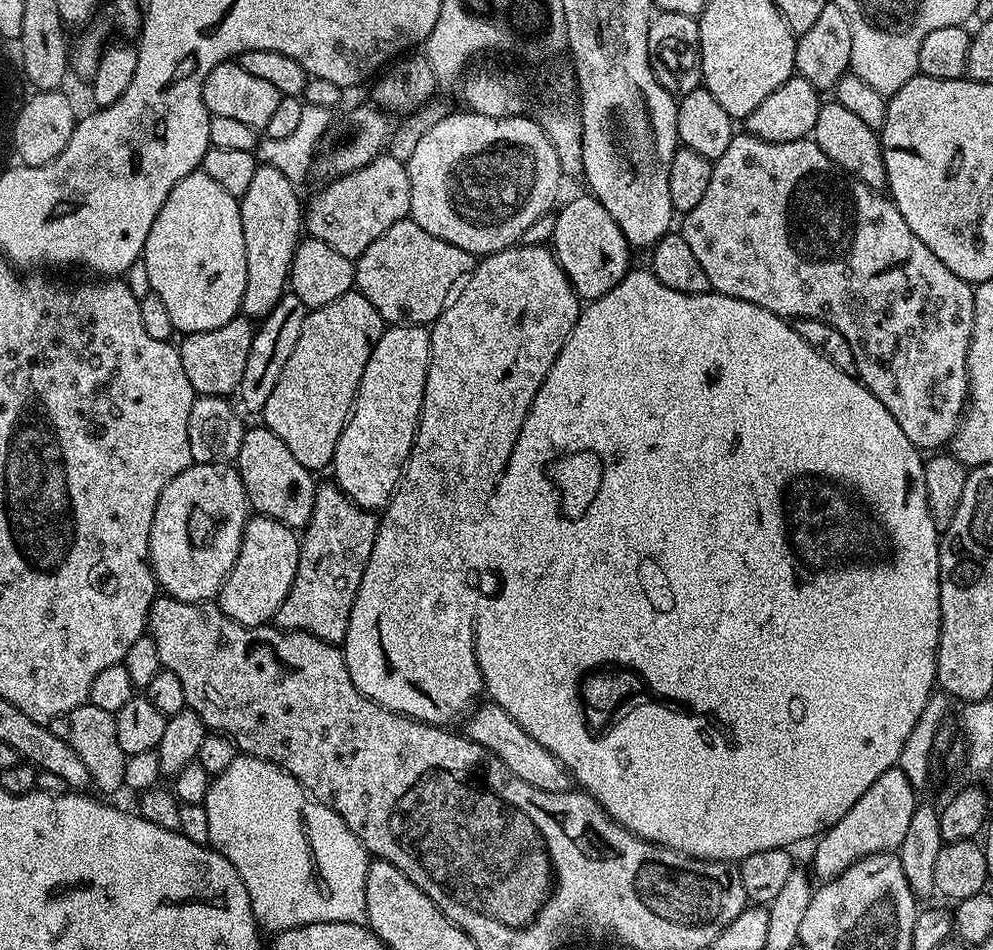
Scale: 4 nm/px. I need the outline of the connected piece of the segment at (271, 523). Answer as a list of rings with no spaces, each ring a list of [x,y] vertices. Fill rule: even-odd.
[[[259,514],[249,519],[242,534],[242,546],[238,550],[238,558],[220,588],[218,607],[234,622],[257,628],[260,624],[268,624],[275,617],[276,611],[282,606],[286,594],[290,594],[294,574],[298,570],[301,537],[293,529],[287,528],[280,520]]]

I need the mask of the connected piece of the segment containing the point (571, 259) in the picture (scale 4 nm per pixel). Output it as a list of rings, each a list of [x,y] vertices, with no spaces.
[[[585,194],[585,196],[574,197],[561,212],[555,213],[555,217],[554,234],[550,247],[556,261],[562,266],[566,278],[571,282],[572,289],[575,290],[581,301],[591,302],[602,298],[602,294],[614,290],[614,286],[618,286],[618,282],[622,282],[622,278],[630,270],[630,264],[628,264],[630,245],[628,239],[622,234],[622,230],[618,230],[618,222],[614,222],[614,218],[610,218],[606,206],[602,206],[602,202],[598,202],[595,196]]]

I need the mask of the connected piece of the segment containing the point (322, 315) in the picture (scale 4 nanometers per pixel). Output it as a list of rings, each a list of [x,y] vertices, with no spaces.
[[[358,290],[342,294],[342,298],[326,302],[326,306],[311,309],[306,322],[302,322],[302,334],[298,334],[294,354],[290,354],[290,362],[286,362],[282,374],[278,374],[278,383],[274,385],[270,398],[266,398],[262,424],[282,438],[286,450],[290,450],[290,454],[294,454],[294,458],[298,458],[309,472],[316,474],[319,468],[327,469],[331,465],[338,438],[356,402],[362,370],[366,370],[366,362],[370,362],[370,354],[385,327],[386,321],[380,317],[378,310],[374,310],[374,306],[370,306]]]

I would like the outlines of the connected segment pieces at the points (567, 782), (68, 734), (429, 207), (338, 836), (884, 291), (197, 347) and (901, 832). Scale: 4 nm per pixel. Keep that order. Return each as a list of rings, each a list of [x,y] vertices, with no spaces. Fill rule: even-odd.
[[[491,702],[484,703],[481,703],[467,717],[469,720],[466,735],[469,740],[478,742],[487,752],[497,756],[509,770],[518,774],[518,778],[522,778],[522,782],[526,782],[538,790],[566,792],[573,787],[572,775],[564,769],[562,762],[558,762],[555,754],[546,750],[546,746],[542,746],[540,742],[534,742],[534,738],[530,738],[530,734],[526,734],[526,730],[522,730],[522,726],[518,726],[518,722],[514,722],[514,718],[510,718],[510,714],[506,714],[506,710],[502,710],[502,706]]]
[[[83,704],[50,722],[51,730],[82,758],[86,770],[90,770],[92,788],[97,793],[116,792],[124,788],[124,762],[125,754],[122,746],[118,746],[118,730],[116,717],[113,713],[102,710],[93,704]],[[100,791],[100,792],[99,792]]]
[[[471,110],[463,111],[452,112],[449,116],[442,117],[437,124],[430,125],[417,138],[416,145],[412,148],[412,153],[406,156],[408,177],[410,178],[410,206],[412,207],[410,219],[418,222],[418,226],[422,226],[422,230],[426,230],[426,234],[434,234],[434,238],[442,238],[446,242],[466,250],[472,256],[483,258],[489,256],[492,252],[501,252],[504,248],[513,247],[519,241],[520,235],[526,230],[526,226],[530,226],[530,222],[534,222],[551,209],[548,207],[555,202],[556,195],[560,192],[562,173],[560,171],[560,163],[558,162],[558,154],[554,150],[547,132],[544,131],[537,121],[535,124],[534,121],[527,120],[527,115],[524,114],[483,116]]]
[[[237,754],[234,762],[209,783],[203,805],[210,825],[208,844],[238,870],[261,929],[269,928],[269,933],[275,934],[307,924],[359,924],[365,919],[368,849],[339,814],[319,804],[285,768],[257,756]]]
[[[736,134],[733,135],[730,146],[726,146],[726,154],[714,161],[710,183],[706,186],[706,194],[702,194],[702,199],[698,201],[698,206],[683,213],[682,234],[694,253],[694,258],[698,258],[702,270],[706,270],[706,278],[715,291],[730,298],[745,300],[754,306],[762,306],[762,310],[770,310],[775,316],[818,318],[834,326],[834,330],[838,330],[838,334],[842,334],[842,338],[850,342],[850,350],[854,350],[855,375],[860,383],[876,395],[878,402],[882,402],[882,406],[886,406],[890,414],[894,414],[894,422],[902,426],[902,434],[910,438],[915,448],[940,450],[951,441],[952,435],[960,427],[968,403],[968,351],[974,326],[976,293],[973,285],[958,278],[958,274],[949,270],[934,255],[934,250],[930,250],[930,246],[926,246],[926,242],[922,242],[922,238],[918,238],[918,234],[914,234],[914,230],[906,226],[906,218],[902,218],[891,199],[887,195],[880,195],[884,194],[866,186],[866,182],[862,182],[850,172],[842,171],[834,161],[826,158],[826,154],[822,154],[816,141],[811,138],[794,142],[766,142],[757,136]]]
[[[237,318],[226,322],[226,326],[218,326],[218,330],[202,330],[190,332],[179,341],[182,367],[186,369],[186,378],[190,378],[190,386],[202,396],[231,397],[239,389],[242,382],[242,374],[246,371],[246,358],[250,358],[250,346],[254,335],[253,321],[247,318]]]
[[[899,766],[886,770],[874,781],[874,786],[846,810],[844,817],[815,841],[816,853],[812,856],[812,868],[817,881],[832,880],[848,865],[875,852],[896,850],[909,829],[910,818],[918,805],[918,789],[906,778]]]

